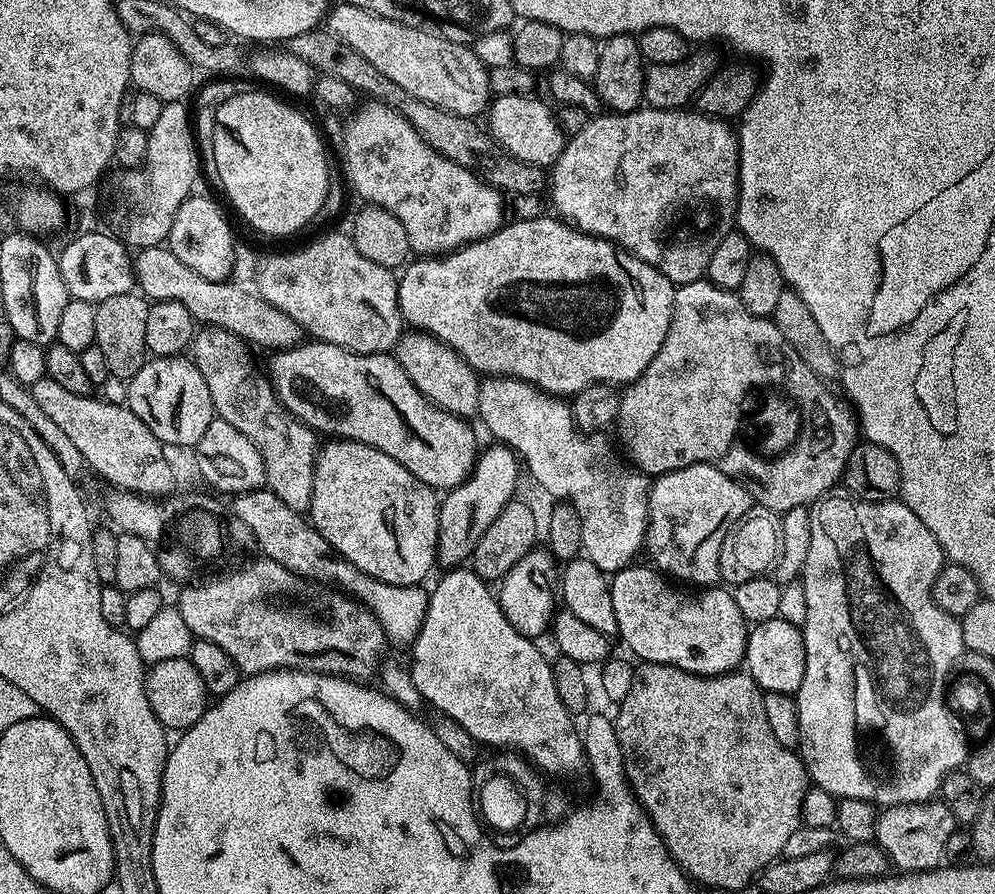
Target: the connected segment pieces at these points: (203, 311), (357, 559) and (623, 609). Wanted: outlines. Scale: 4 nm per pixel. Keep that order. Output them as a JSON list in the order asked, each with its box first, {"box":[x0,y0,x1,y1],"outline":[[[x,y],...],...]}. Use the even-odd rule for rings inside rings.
[{"box":[134,246,302,352],"outline":[[[166,246],[139,249],[134,256],[134,269],[136,272],[136,288],[149,301],[182,302],[182,306],[186,306],[186,310],[190,310],[190,314],[201,325],[226,330],[253,349],[268,348],[267,350],[272,352],[280,352],[283,348],[294,348],[301,343],[302,329],[294,322],[294,318],[290,318],[286,314],[282,314],[282,310],[270,306],[270,302],[263,300],[255,291],[249,290],[247,292],[246,289],[232,284],[233,282],[223,280],[210,282],[206,278],[201,278],[200,275],[194,274],[194,270],[182,266],[182,262],[178,262],[178,258],[174,258],[174,254]]]},{"box":[306,438,440,586],"outline":[[[339,438],[329,439],[327,443],[316,454],[312,500],[306,511],[318,534],[326,538],[337,556],[382,582],[398,586],[423,585],[432,567],[438,564],[436,547],[440,537],[440,505],[437,493],[414,478],[406,466],[394,462],[390,454],[374,450],[374,446]]]},{"box":[610,567,750,676],"outline":[[[636,567],[623,568],[611,577],[610,583],[616,631],[619,639],[624,639],[625,646],[637,656],[637,661],[669,664],[696,676],[721,676],[737,671],[744,664],[750,625],[742,618],[742,610],[738,610],[738,605],[734,603],[732,593],[727,587],[708,586],[703,590],[685,590],[661,575],[655,567]]]}]

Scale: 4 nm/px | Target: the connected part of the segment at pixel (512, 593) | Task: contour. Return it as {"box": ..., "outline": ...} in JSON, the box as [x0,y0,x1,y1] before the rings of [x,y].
{"box":[498,550,558,638],"outline":[[[534,550],[526,554],[526,558],[522,558],[522,562],[518,562],[518,566],[514,566],[514,570],[510,570],[499,581],[498,588],[500,609],[506,614],[510,626],[518,630],[518,634],[537,638],[551,629],[558,611],[558,564],[551,552]]]}

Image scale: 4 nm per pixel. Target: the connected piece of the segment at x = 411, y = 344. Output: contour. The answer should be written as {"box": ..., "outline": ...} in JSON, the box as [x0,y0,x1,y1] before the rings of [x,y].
{"box":[394,330,481,418],"outline":[[[408,330],[400,337],[394,349],[396,360],[406,370],[410,382],[432,404],[461,418],[472,418],[478,413],[478,394],[481,377],[476,369],[442,341],[427,336],[425,332]]]}

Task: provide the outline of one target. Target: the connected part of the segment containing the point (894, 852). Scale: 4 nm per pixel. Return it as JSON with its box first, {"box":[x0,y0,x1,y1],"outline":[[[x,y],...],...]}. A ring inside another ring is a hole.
{"box":[875,799,958,873],"outline":[[[939,799],[927,804],[894,804],[885,807],[876,818],[875,843],[888,855],[888,863],[901,873],[928,872],[945,863],[944,851],[958,831],[954,814]]]}

